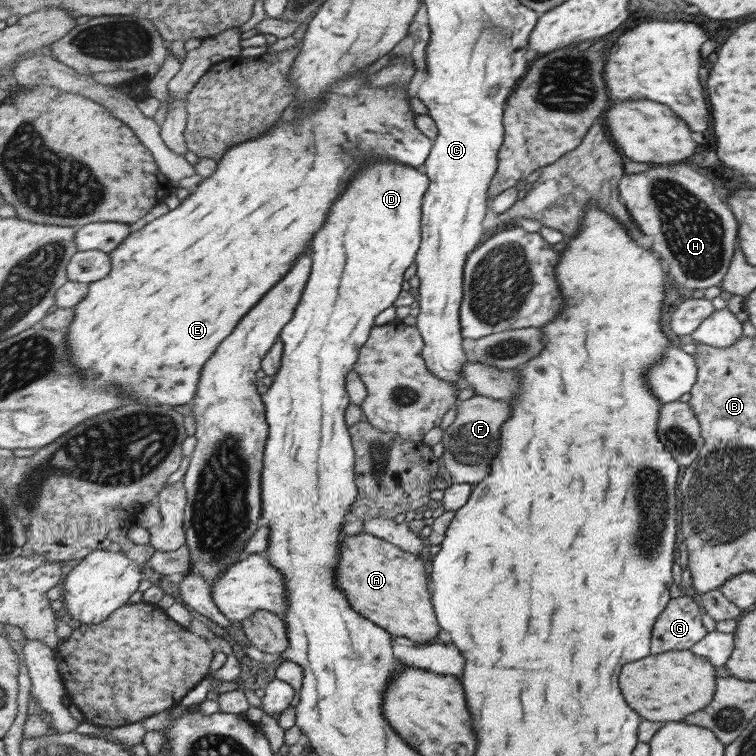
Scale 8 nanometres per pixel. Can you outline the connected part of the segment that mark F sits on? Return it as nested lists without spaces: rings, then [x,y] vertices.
[[[475,394],[465,401],[460,401],[456,412],[456,419],[441,441],[444,446],[444,467],[450,473],[453,483],[476,485],[492,474],[491,466],[501,448],[503,424],[513,418],[513,408],[509,403],[503,402],[503,399]]]

